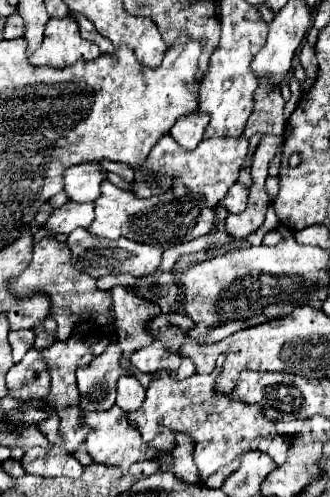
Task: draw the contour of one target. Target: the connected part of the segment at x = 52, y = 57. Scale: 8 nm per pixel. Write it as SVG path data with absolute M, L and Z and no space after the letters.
M72 16L50 18L46 22L44 42L30 56L32 66L50 66L66 68L74 66L78 60L94 60L100 56L100 50L94 42L88 42L80 36L78 24Z

